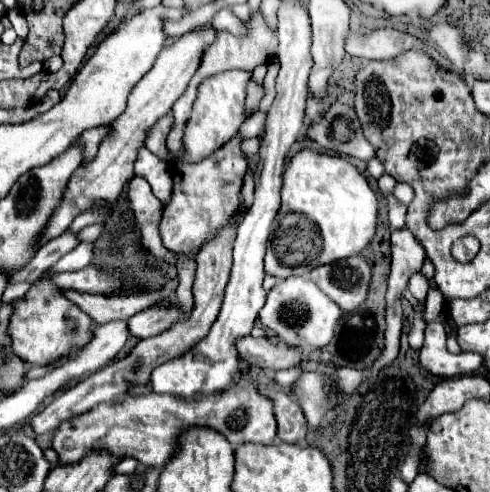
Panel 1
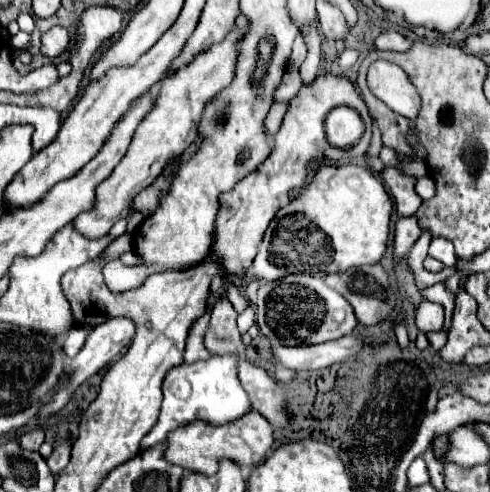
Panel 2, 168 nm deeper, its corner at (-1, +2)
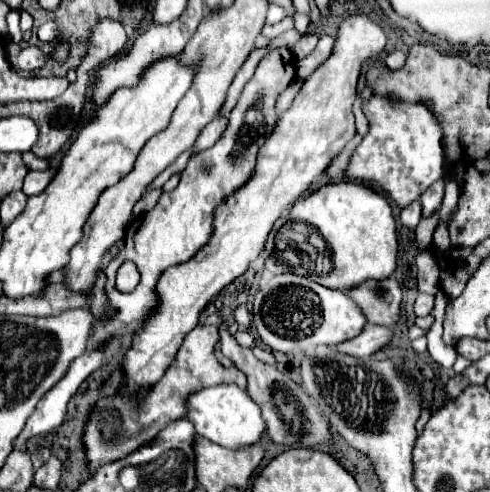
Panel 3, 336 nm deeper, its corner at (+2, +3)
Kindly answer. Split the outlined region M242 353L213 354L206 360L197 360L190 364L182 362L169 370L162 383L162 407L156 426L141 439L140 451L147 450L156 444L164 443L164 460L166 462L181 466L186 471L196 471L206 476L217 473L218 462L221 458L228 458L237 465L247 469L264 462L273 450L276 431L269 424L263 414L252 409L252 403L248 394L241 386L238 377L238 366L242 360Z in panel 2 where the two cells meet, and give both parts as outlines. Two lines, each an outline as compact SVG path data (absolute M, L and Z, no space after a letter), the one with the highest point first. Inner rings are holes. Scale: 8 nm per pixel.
M217 353L190 364L183 361L169 370L162 383L163 400L159 418L156 426L141 439L140 451L164 442L168 432L188 425L188 422L207 421L210 425L225 425L248 414L252 410L252 403L238 377L242 357L242 353Z
M252 409L242 418L236 421L227 422L225 425L210 425L207 421L188 422L188 425L178 426L166 434L164 449L164 460L166 462L181 466L186 471L196 471L206 476L217 473L218 462L221 458L228 458L237 465L247 469L264 462L266 457L273 450L276 431L272 424L269 424L263 414Z

